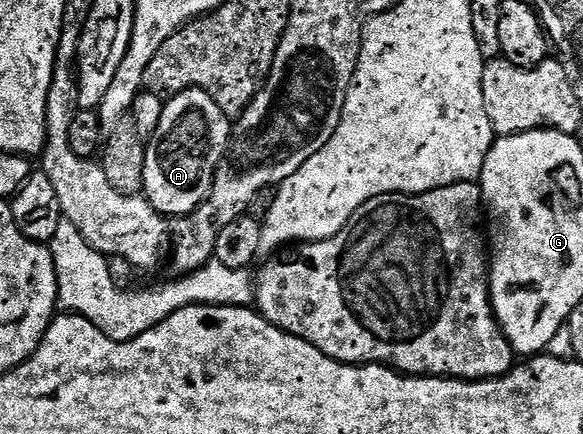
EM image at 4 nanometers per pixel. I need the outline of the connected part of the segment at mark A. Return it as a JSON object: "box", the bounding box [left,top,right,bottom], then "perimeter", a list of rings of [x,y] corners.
{"box":[143,88,231,218],"perimeter":[[[188,88],[164,101],[158,129],[145,145],[143,195],[166,218],[186,216],[209,198],[221,159],[231,148],[231,120],[203,90]]]}

